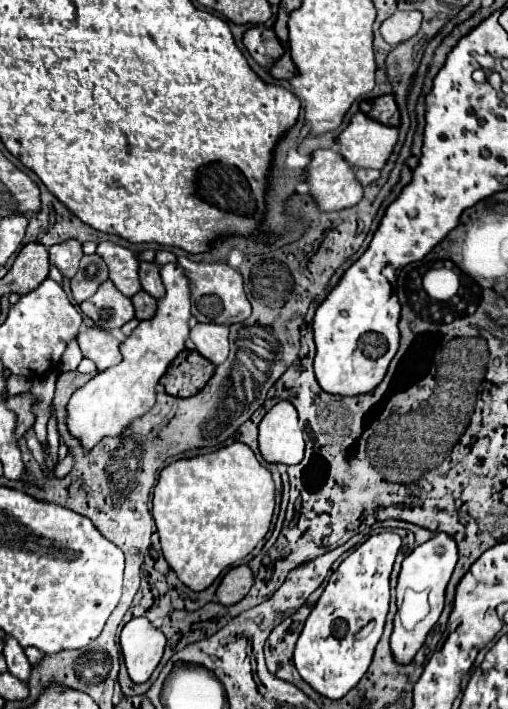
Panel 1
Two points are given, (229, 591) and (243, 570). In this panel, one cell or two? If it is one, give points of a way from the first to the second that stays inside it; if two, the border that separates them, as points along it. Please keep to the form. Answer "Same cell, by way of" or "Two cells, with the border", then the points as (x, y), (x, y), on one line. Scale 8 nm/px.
Same cell, by way of (236, 581)

